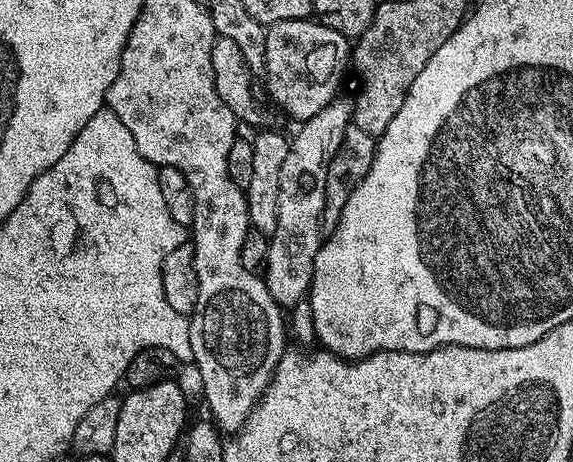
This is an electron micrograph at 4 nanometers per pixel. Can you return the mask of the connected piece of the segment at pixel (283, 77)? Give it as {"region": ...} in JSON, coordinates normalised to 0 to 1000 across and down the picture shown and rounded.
{"region":[[[496,43],[482,48],[469,58],[464,69],[464,147],[461,171],[464,169],[464,195],[471,201],[469,219],[487,229],[499,247],[520,255],[522,266],[536,264],[558,234],[592,210],[590,184],[597,177],[604,152],[607,160],[607,136],[614,126],[613,93],[593,69],[579,69],[565,52],[551,43]]]}

